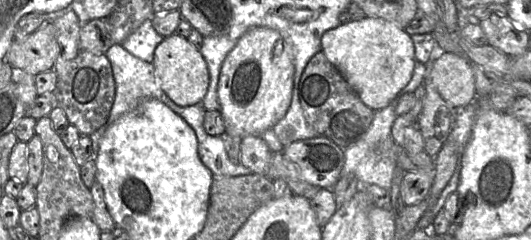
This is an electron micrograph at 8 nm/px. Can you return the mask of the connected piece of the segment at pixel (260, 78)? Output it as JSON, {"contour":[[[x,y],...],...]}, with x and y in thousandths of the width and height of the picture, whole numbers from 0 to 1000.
{"contour":[[[476,113],[463,129],[446,171],[441,200],[429,221],[426,246],[422,250],[412,321],[411,346],[411,413],[414,429],[414,471],[426,521],[424,558],[452,567],[454,575],[467,563],[492,567],[503,538],[514,533],[516,521],[529,500],[539,463],[542,458],[550,408],[554,333],[554,258],[552,258],[552,213],[546,183],[537,167],[537,158],[527,142],[525,129],[505,117],[505,113]]]}

